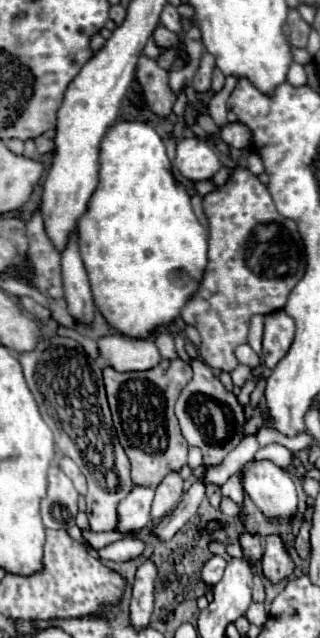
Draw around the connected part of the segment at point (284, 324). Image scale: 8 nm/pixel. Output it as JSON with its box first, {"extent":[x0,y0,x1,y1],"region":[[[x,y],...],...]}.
{"extent":[262,310,294,370],"region":[[[276,310],[268,314],[264,322],[262,350],[264,350],[266,366],[270,370],[286,356],[292,340],[294,340],[294,320],[284,310]]]}

